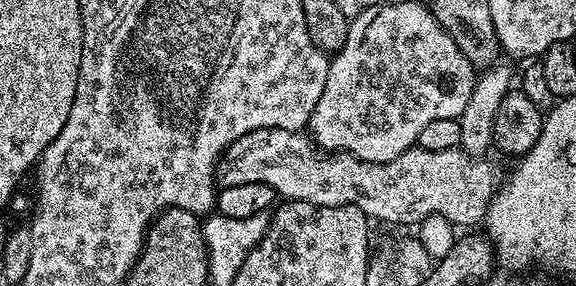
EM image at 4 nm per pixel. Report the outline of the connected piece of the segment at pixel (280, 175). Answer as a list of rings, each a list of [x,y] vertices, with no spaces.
[[[277,127],[262,128],[261,130],[253,130],[249,134],[241,134],[241,138],[237,138],[231,145],[223,151],[219,157],[217,165],[217,180],[223,188],[229,186],[245,186],[249,182],[261,182],[265,186],[269,186],[280,197],[287,200],[304,200],[305,202],[313,202],[317,206],[345,206],[352,204],[360,208],[365,215],[372,221],[384,220],[387,224],[412,224],[418,225],[420,221],[429,218],[430,215],[440,215],[448,220],[454,226],[460,224],[475,224],[484,219],[487,214],[487,208],[491,205],[491,199],[494,198],[497,191],[497,179],[495,180],[495,168],[490,164],[490,159],[476,158],[468,156],[462,148],[454,148],[453,150],[425,150],[418,146],[412,146],[409,150],[405,150],[401,154],[397,154],[397,158],[393,158],[389,162],[381,162],[374,164],[373,162],[365,162],[361,158],[357,158],[353,154],[349,154],[349,150],[341,150],[340,152],[320,154],[316,148],[314,141],[308,133],[304,131],[294,132],[293,130],[278,130]]]

